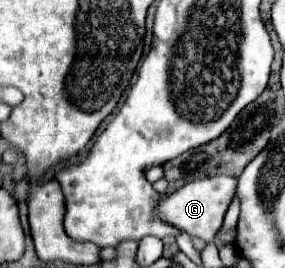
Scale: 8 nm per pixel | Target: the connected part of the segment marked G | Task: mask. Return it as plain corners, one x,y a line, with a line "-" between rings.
210,176
210,178
188,182
174,194
162,198
162,202
158,204
158,216
194,238
212,242
214,234
222,226
224,214
232,198
236,196
236,186
238,186
238,178
232,178
232,176

